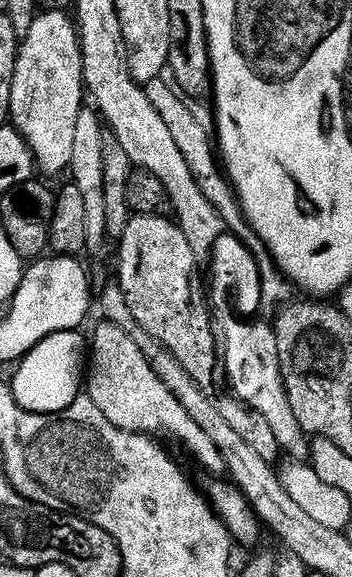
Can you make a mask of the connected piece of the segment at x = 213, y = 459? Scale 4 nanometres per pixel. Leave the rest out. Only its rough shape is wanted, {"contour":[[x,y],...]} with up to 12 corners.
{"contour":[[107,320],[88,345],[88,395],[112,427],[226,464],[143,346]]}

